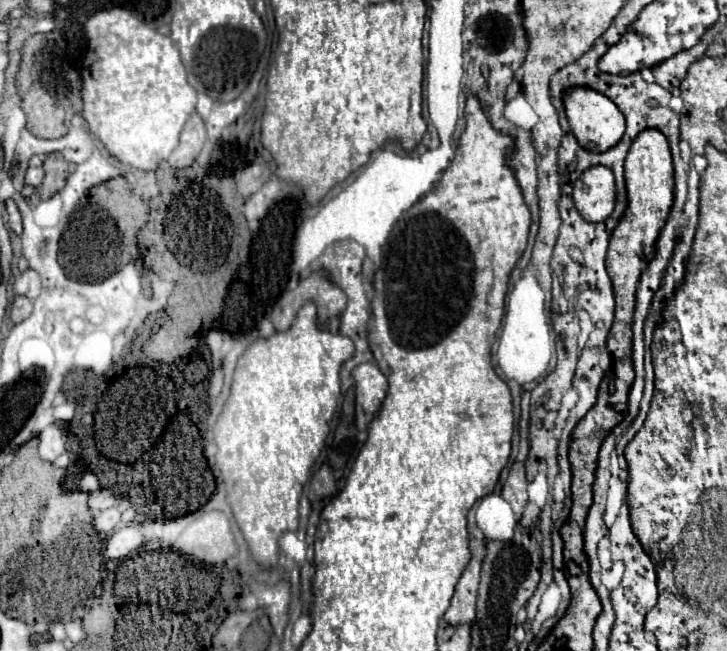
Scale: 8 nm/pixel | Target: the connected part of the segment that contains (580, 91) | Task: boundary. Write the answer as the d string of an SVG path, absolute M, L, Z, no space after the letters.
M578 85L578 87L568 87L564 91L562 99L564 99L564 109L566 109L570 129L582 147L586 147L586 143L592 141L596 145L596 151L608 151L624 135L624 129L626 129L624 115L606 95L602 95L590 87Z

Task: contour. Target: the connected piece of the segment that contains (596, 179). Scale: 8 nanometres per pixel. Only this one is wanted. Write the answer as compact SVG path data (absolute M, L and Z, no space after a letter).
M604 165L586 169L574 183L572 197L582 219L592 223L604 221L612 213L616 201L616 185L612 171Z

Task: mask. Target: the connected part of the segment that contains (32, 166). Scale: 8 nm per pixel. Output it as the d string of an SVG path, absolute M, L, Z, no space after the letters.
M34 155L30 157L28 161L28 169L26 169L26 175L24 175L24 183L26 185L32 185L32 187L38 187L44 179L44 169L42 169L42 157Z

